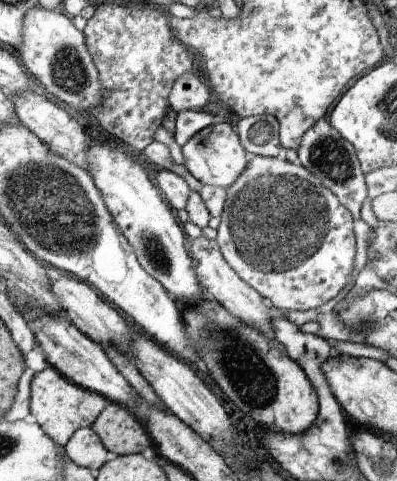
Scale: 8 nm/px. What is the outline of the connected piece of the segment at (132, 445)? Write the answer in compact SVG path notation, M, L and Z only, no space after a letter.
M117 402L107 405L92 428L108 450L119 456L141 453L149 445L145 427Z

